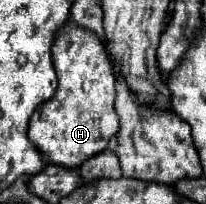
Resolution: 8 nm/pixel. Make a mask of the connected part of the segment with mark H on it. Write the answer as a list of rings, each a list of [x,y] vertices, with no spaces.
[[[67,22],[59,30],[51,52],[59,86],[55,96],[35,110],[27,134],[31,144],[51,164],[77,170],[87,158],[107,150],[109,138],[119,130],[119,120],[113,110],[115,74],[103,42],[77,24]]]

